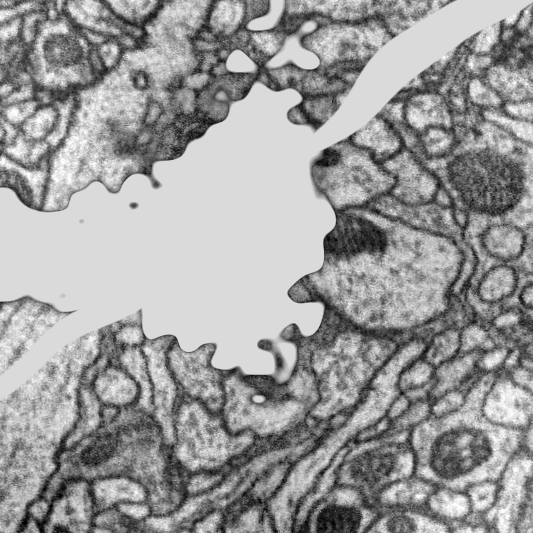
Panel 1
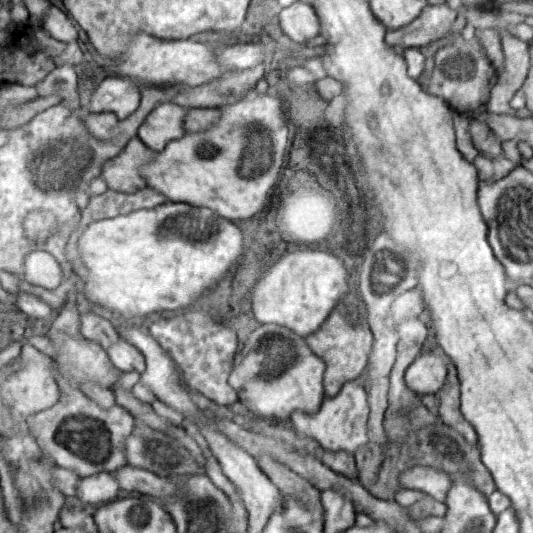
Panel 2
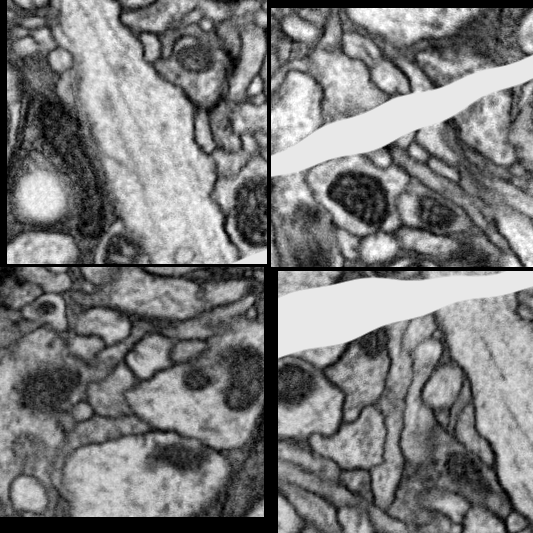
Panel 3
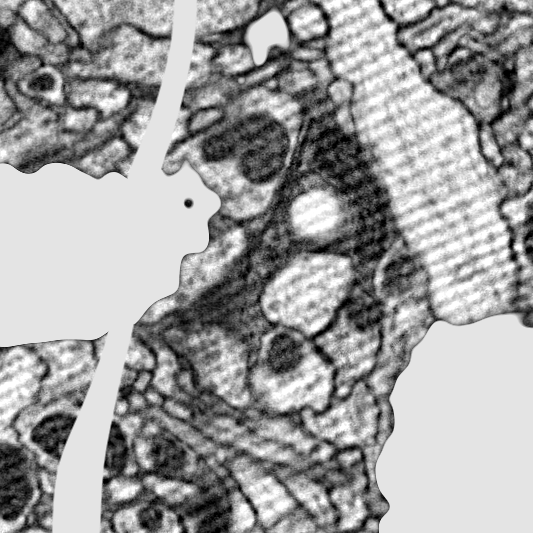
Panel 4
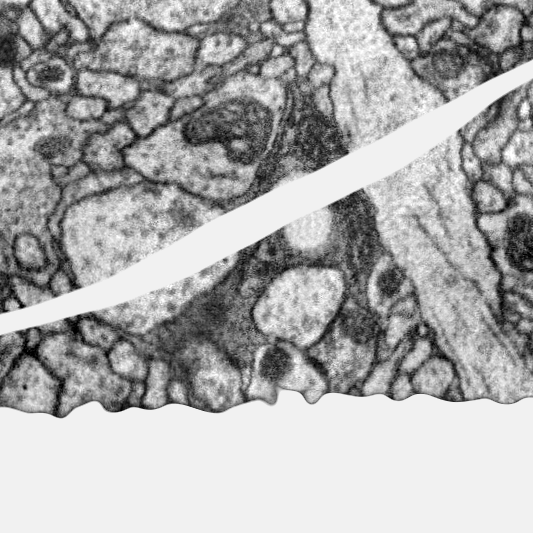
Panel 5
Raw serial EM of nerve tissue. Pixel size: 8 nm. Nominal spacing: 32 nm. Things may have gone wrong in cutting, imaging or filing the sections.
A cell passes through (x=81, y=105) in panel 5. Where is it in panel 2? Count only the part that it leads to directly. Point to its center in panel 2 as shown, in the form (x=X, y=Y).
(x=102, y=126)

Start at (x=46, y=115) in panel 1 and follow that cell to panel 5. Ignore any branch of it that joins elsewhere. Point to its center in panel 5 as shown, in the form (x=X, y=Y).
(x=500, y=176)

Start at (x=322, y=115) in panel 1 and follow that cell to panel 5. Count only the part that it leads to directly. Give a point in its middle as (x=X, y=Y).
(x=184, y=106)

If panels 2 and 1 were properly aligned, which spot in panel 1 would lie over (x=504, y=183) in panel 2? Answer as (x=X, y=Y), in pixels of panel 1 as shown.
(x=19, y=171)

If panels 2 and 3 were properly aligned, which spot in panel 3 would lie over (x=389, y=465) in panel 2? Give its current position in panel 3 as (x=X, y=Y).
(x=405, y=485)

